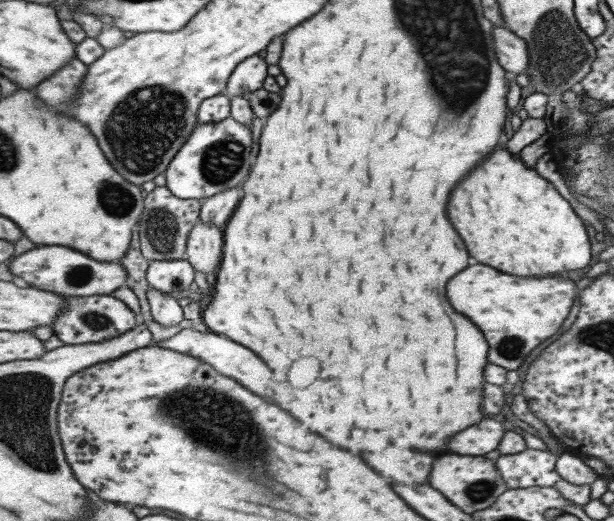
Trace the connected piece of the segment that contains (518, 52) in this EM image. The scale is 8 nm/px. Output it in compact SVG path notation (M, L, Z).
M497 25L491 30L495 56L503 70L519 74L525 70L527 61L529 61L527 48L519 36L513 36L513 33L505 28L505 26Z

